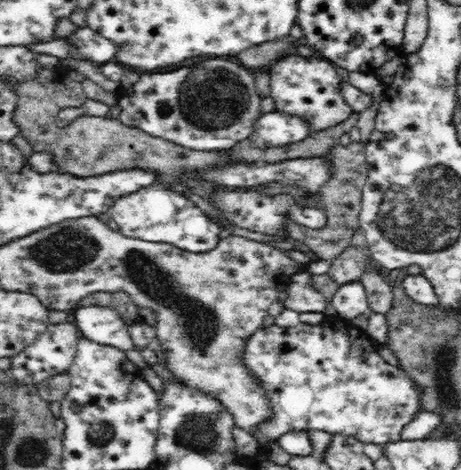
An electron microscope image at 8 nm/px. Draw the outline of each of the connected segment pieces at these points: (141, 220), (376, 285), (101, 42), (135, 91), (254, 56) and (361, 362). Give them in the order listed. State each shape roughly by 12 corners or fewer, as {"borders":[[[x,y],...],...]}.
{"borders":[[[156,183],[107,212],[127,238],[192,253],[221,228],[198,204]],[[374,263],[360,276],[370,312],[386,314],[392,308],[393,287]],[[88,27],[64,38],[97,65],[114,62],[118,45]],[[222,58],[120,87],[119,122],[228,152],[262,117],[254,76]],[[294,38],[263,42],[236,54],[248,68],[278,61]],[[334,318],[260,326],[242,352],[264,447],[323,430],[398,442],[407,371]]]}

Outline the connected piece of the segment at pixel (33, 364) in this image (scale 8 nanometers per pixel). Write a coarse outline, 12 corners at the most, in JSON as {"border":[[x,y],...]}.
{"border":[[49,325],[12,356],[16,382],[37,386],[66,372],[80,329]]}

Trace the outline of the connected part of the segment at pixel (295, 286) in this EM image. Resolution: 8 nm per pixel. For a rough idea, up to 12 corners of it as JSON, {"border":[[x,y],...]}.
{"border":[[307,271],[293,274],[284,305],[297,313],[324,312],[326,299]]}

